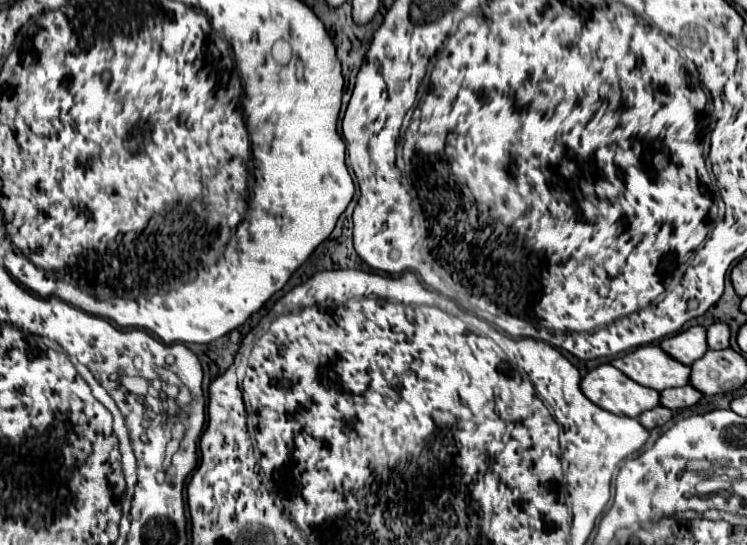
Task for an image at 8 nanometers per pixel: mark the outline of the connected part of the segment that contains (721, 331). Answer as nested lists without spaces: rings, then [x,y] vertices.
[[[715,322],[707,328],[707,344],[713,350],[721,350],[729,346],[729,338],[731,338],[731,330],[727,322]]]

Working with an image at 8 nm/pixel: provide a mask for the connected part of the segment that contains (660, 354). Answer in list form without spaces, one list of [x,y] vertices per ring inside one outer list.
[[[655,344],[639,346],[611,360],[611,364],[635,382],[655,390],[685,386],[691,378],[691,366],[669,358],[669,354],[665,354],[665,350]]]

